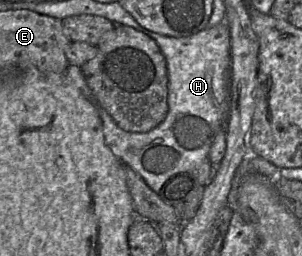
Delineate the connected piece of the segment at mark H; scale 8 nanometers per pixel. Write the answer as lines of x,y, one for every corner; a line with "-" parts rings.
226,19
214,27
187,37
169,37
148,30
166,59
168,73
168,113
166,118
148,132
128,132
121,129
101,106
96,106
102,120
106,144
122,163
132,168
153,190
159,194
164,183
176,174
192,172
204,161
209,160
209,150
220,129
225,129
230,109
230,60
231,38

